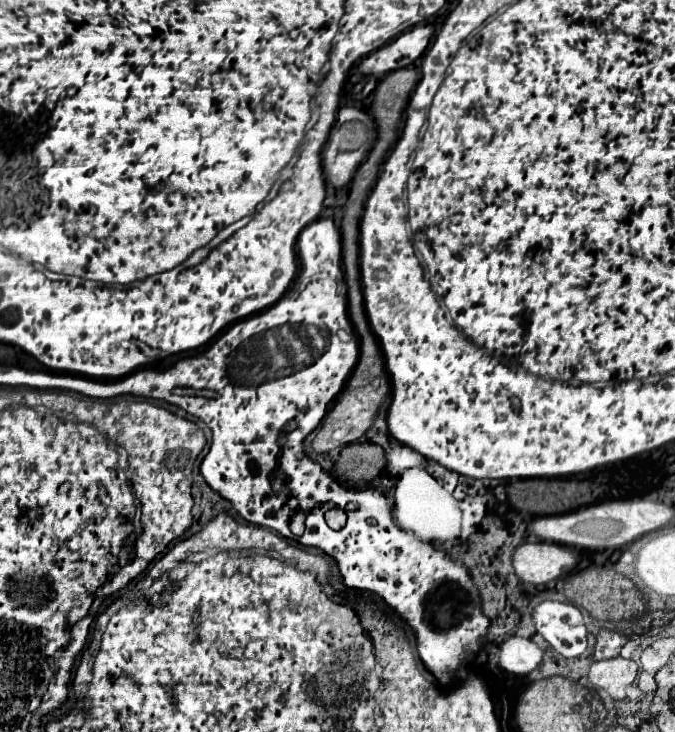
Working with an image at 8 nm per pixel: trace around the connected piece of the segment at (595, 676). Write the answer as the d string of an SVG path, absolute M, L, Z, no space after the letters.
M623 657L593 661L589 681L595 687L605 689L613 699L625 699L625 689L637 677L637 663Z

